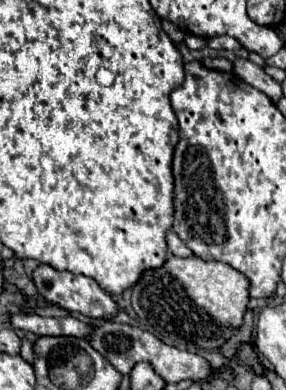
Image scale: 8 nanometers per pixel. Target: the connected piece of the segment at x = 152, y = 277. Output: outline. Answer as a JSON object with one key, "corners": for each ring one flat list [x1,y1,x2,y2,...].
{"corners":[[167,257,167,261,157,269,143,271,141,279,131,287,131,307,143,323,161,325,165,331,175,333,187,341,193,341,201,349,217,351,221,343,225,343,235,329,243,323,243,315,247,311,249,301,249,281,243,273,219,261,203,261,201,257]]}

